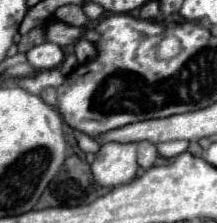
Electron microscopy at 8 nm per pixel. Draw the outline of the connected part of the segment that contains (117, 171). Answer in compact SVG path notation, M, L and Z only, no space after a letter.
M108 142L100 148L96 160L92 162L94 180L106 188L132 182L136 178L136 172L136 144Z

